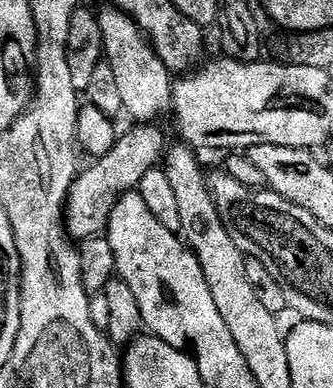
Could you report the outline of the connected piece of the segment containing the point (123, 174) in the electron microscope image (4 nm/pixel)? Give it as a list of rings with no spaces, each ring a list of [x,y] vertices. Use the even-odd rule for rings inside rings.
[[[138,124],[121,135],[118,143],[104,157],[91,161],[90,167],[83,169],[75,178],[66,197],[66,232],[71,239],[96,238],[105,235],[112,208],[116,208],[123,194],[137,191],[140,180],[144,180],[149,170],[155,169],[163,161],[168,149],[168,141],[154,124]]]

